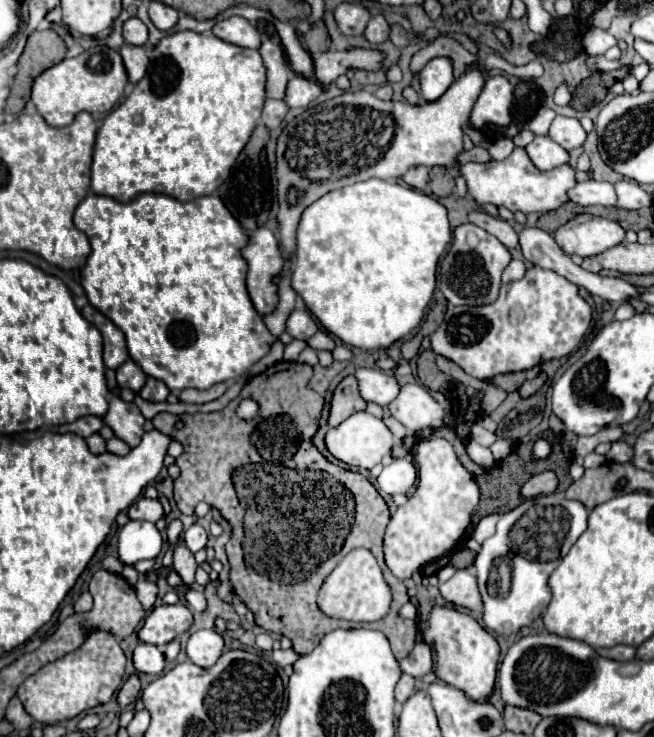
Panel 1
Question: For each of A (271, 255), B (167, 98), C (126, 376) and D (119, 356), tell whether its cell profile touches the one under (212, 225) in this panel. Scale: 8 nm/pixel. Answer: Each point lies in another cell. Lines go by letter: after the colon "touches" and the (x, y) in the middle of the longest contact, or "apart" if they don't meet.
A: touches (246, 277)
B: touches (150, 192)
C: touches (138, 366)
D: touches (114, 324)

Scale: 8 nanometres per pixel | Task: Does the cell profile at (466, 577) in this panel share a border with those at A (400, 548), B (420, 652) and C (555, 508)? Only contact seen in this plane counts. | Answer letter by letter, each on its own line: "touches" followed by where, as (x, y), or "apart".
A: apart
B: apart
C: touches (478, 589)

